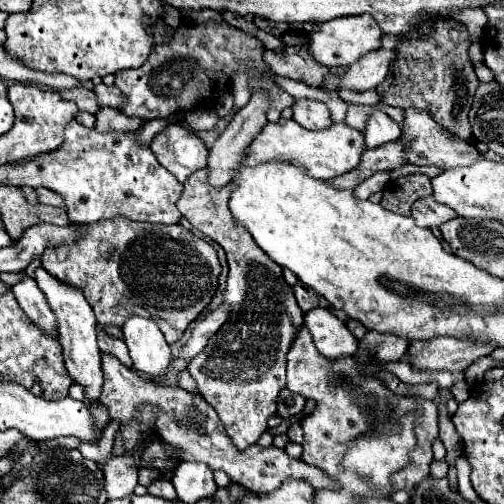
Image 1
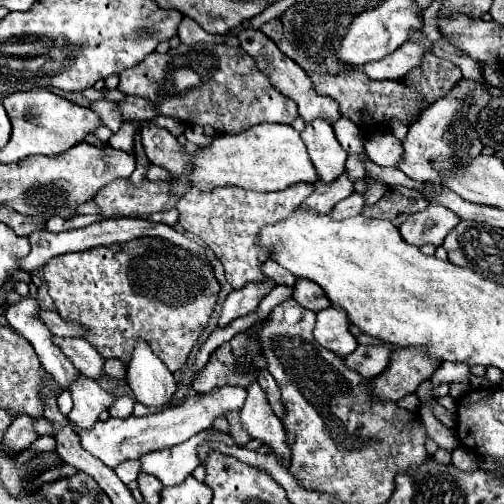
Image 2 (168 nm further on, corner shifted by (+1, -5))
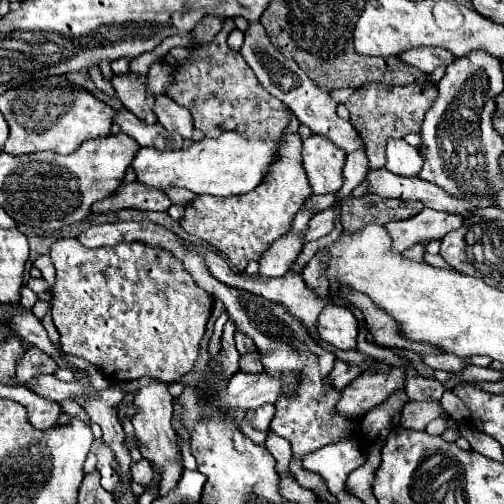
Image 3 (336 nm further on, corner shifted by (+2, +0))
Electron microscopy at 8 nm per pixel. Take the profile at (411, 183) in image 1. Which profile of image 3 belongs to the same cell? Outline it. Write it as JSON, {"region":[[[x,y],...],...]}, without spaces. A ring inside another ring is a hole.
{"region":[[[373,194],[361,198],[345,198],[341,204],[341,224],[345,232],[359,232],[363,224],[387,224],[391,220],[407,220],[419,214],[425,206],[421,202],[405,202],[395,198],[379,198]]]}

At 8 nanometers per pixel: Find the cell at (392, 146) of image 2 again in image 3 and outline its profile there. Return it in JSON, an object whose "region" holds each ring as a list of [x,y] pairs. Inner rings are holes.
{"region":[[[389,140],[387,142],[387,170],[399,176],[415,178],[423,168],[423,158],[417,148],[409,146],[405,140]]]}

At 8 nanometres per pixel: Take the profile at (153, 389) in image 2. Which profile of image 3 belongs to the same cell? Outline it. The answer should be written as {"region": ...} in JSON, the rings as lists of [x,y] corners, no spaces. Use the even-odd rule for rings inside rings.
{"region":[[[153,382],[147,388],[141,388],[135,396],[135,406],[141,410],[135,418],[133,418],[133,426],[135,426],[135,436],[143,442],[143,446],[147,446],[147,450],[143,450],[143,458],[147,458],[151,462],[151,466],[155,466],[159,470],[159,496],[167,496],[179,482],[181,474],[183,474],[183,458],[179,452],[179,444],[177,444],[177,436],[175,430],[171,428],[171,414],[173,414],[173,396],[167,392],[167,384],[165,382]]]}

